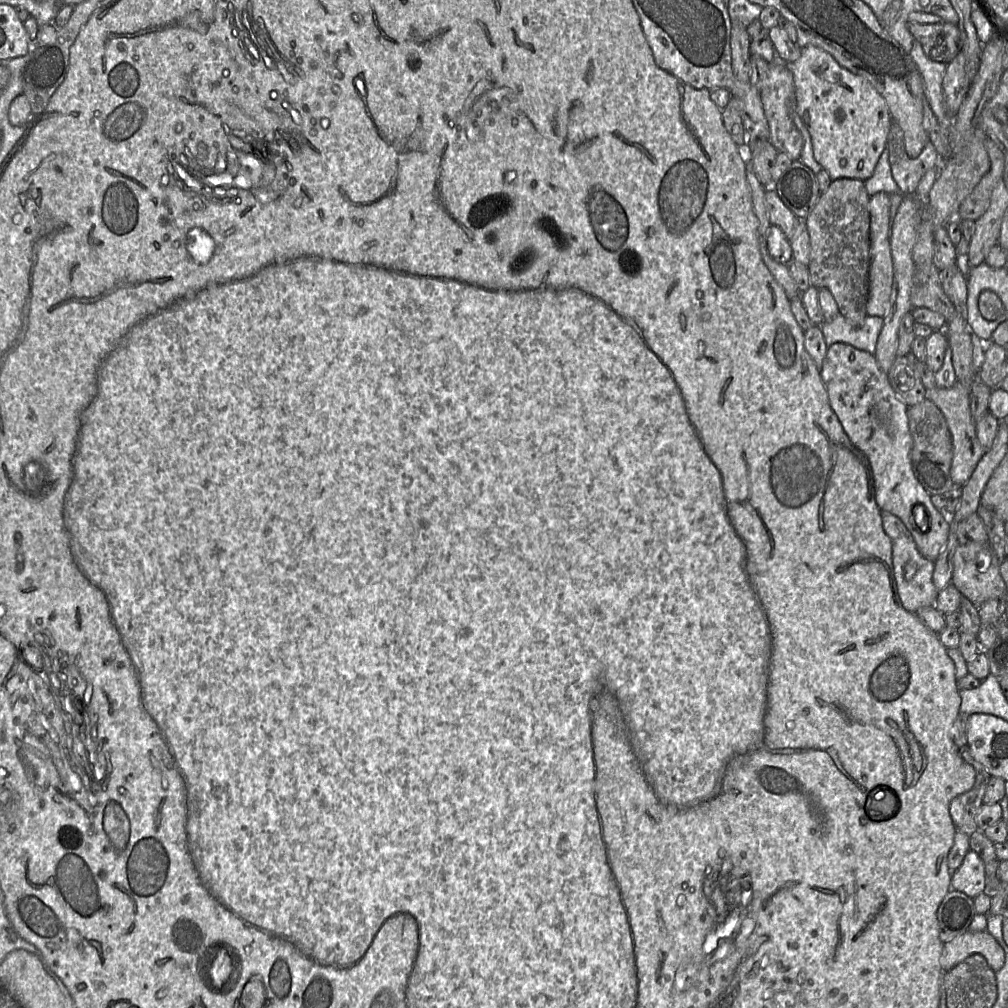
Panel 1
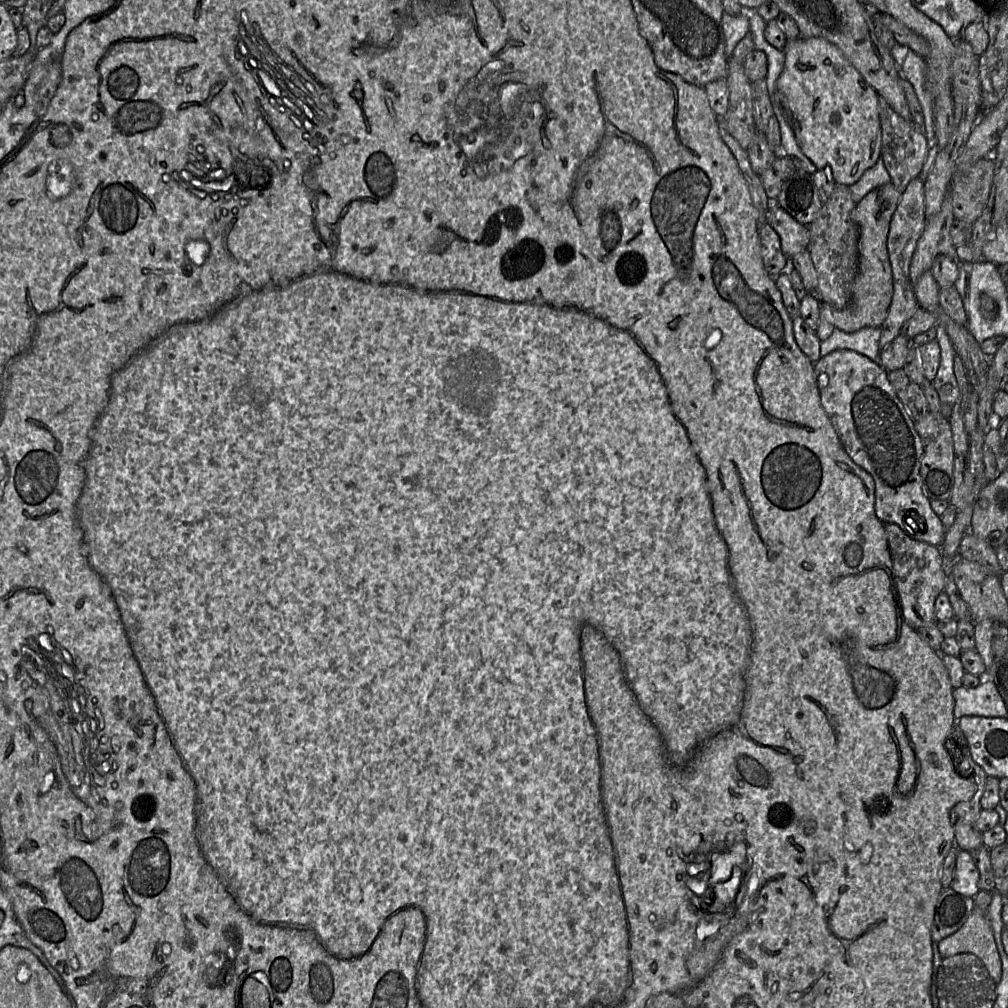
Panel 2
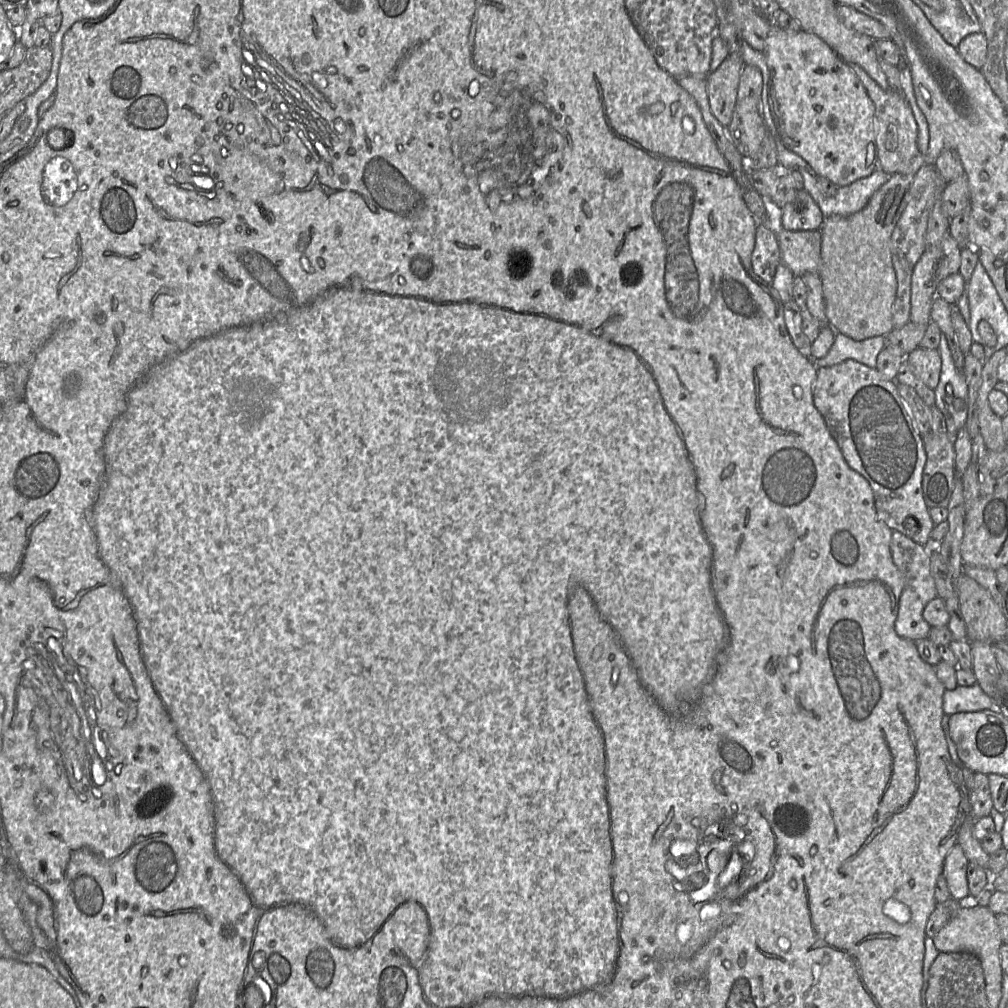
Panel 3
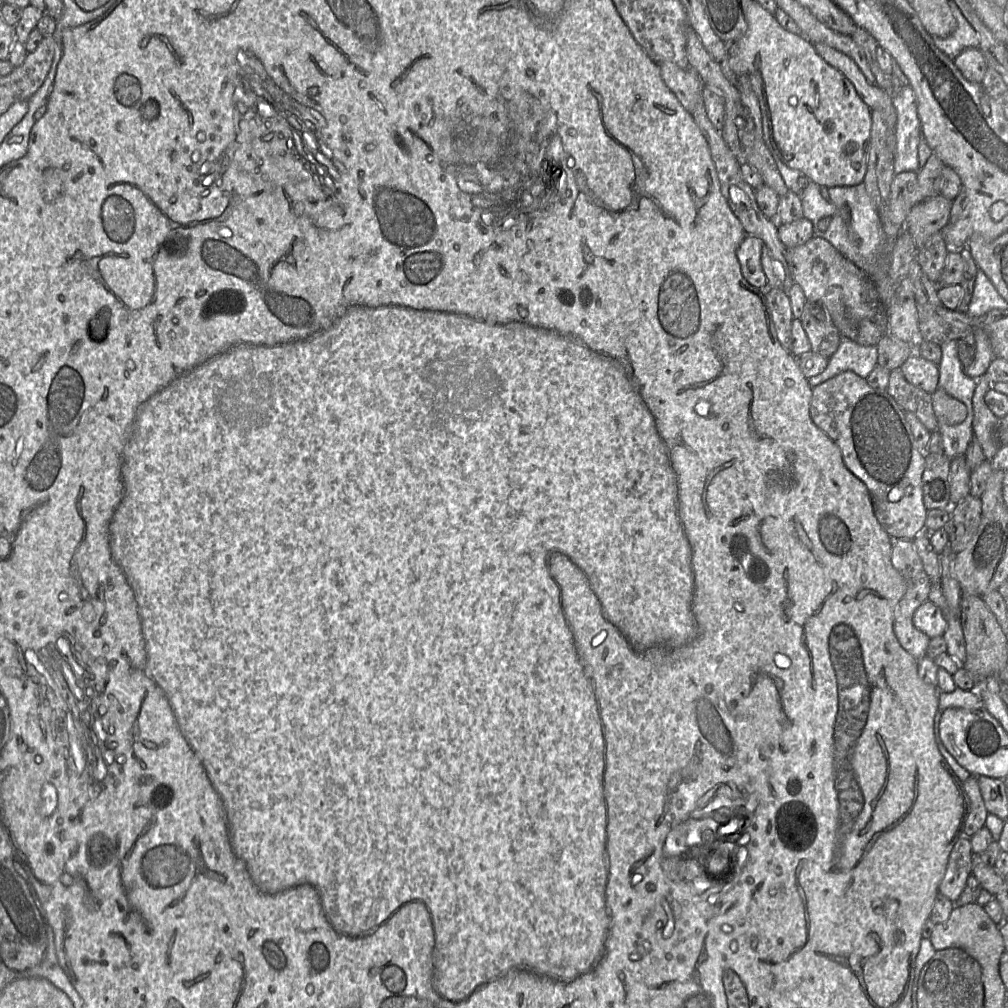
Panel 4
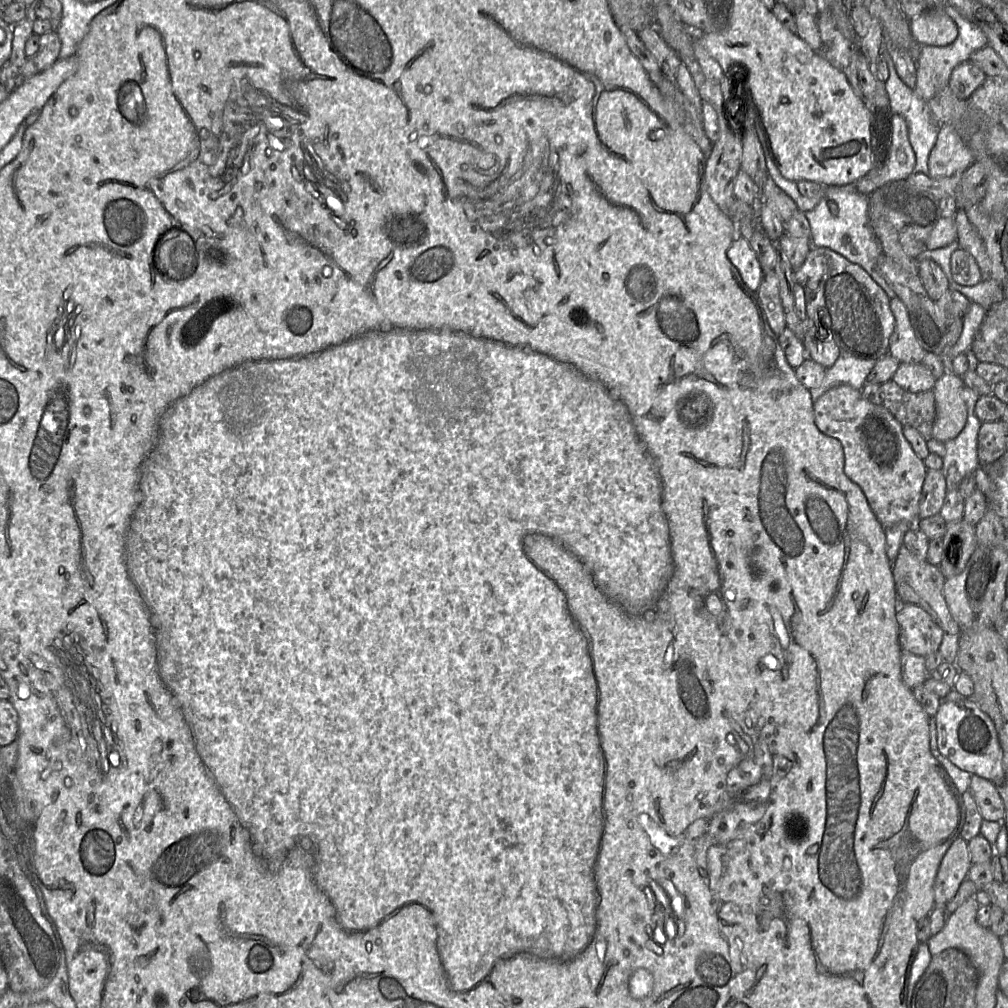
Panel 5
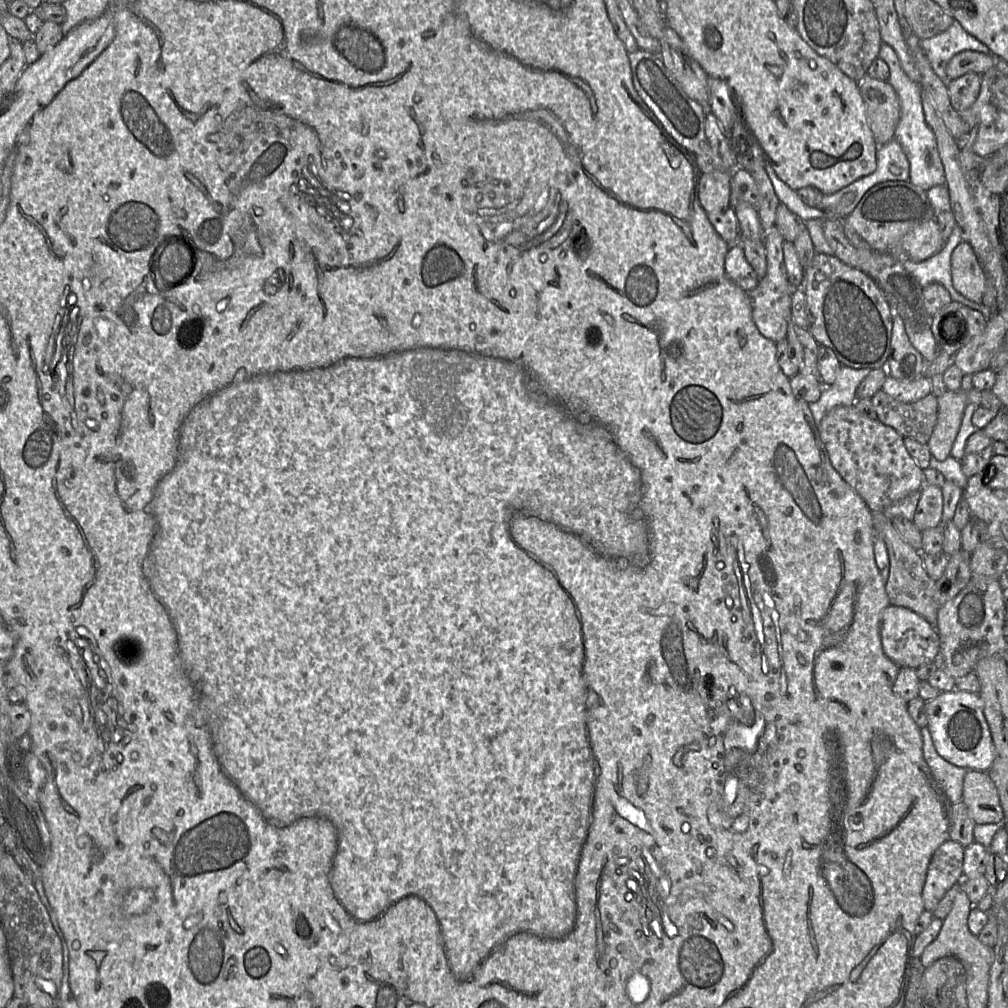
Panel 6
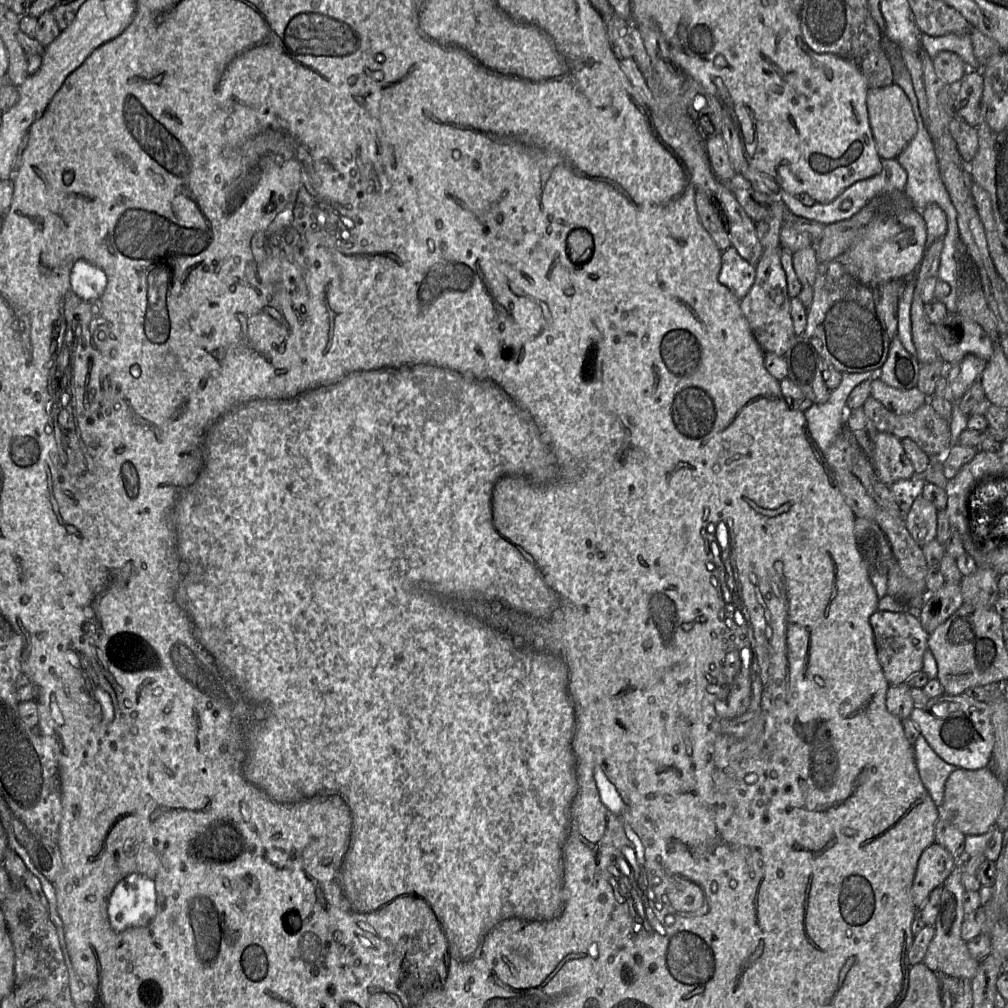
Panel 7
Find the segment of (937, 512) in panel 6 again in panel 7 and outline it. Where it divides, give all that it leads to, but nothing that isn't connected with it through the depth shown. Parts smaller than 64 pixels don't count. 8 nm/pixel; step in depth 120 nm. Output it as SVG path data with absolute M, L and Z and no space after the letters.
M922 495L914 501L909 513L905 515L906 527L920 547L936 538L937 521L936 507Z

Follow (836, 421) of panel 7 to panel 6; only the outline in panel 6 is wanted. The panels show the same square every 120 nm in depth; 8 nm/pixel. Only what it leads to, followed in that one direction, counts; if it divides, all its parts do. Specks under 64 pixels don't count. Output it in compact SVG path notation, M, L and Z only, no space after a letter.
M841 366L834 383L824 385L820 398L816 402L808 403L817 428L822 418L833 408L855 403L856 390L870 372L869 368L854 369Z

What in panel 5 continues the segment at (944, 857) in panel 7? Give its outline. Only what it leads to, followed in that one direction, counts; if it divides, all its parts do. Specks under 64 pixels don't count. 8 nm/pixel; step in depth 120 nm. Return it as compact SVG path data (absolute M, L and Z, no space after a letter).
M958 837L939 864L933 888L935 905L946 905L954 897L971 865L968 842Z

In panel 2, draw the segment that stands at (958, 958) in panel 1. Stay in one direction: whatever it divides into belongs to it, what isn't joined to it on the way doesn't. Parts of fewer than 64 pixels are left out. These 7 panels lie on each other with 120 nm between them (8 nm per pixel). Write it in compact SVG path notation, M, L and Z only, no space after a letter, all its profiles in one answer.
M975 906L962 927L939 941L937 946L942 959L960 953L976 955L984 963L994 982L998 984L1002 976L1002 963L985 911Z

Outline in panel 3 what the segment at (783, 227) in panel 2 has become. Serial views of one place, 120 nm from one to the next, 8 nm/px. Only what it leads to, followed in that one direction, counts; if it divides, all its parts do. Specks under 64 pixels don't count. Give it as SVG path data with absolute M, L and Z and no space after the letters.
M781 228L776 236L781 261L795 276L819 273L822 243L820 230L789 231Z

